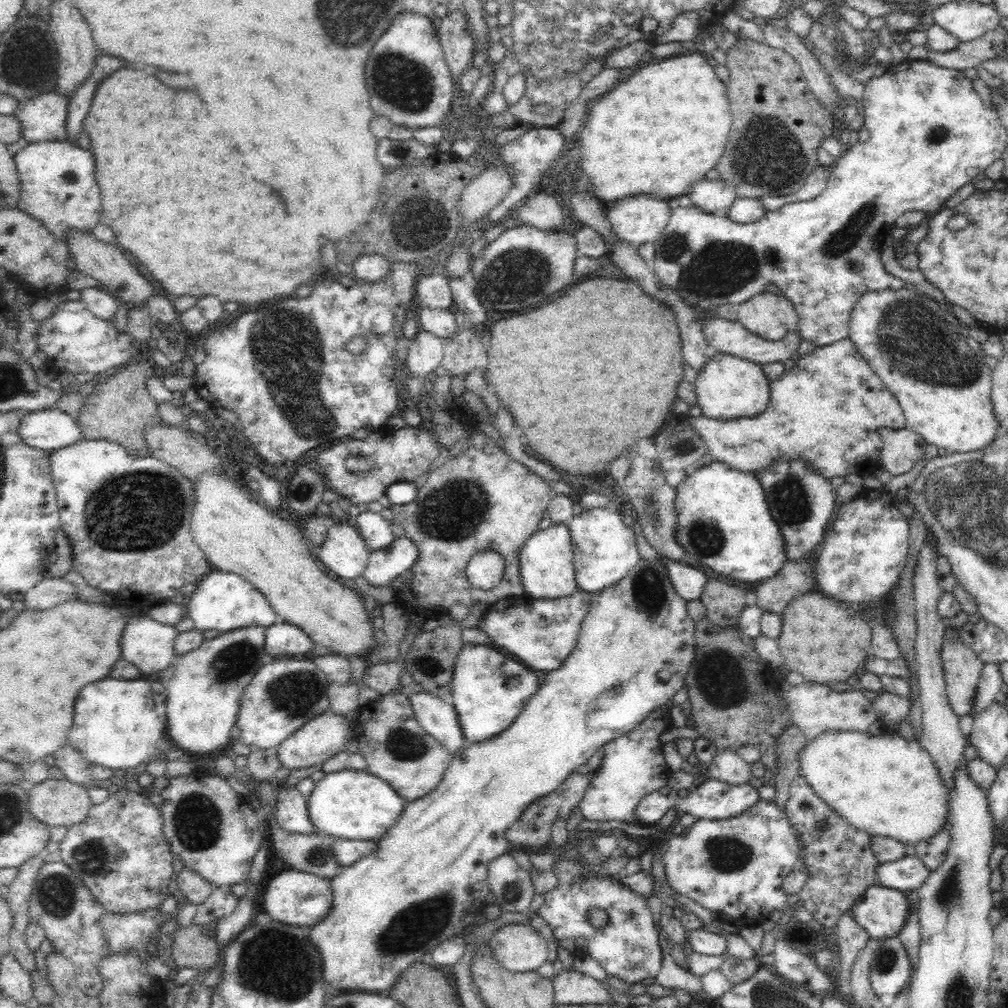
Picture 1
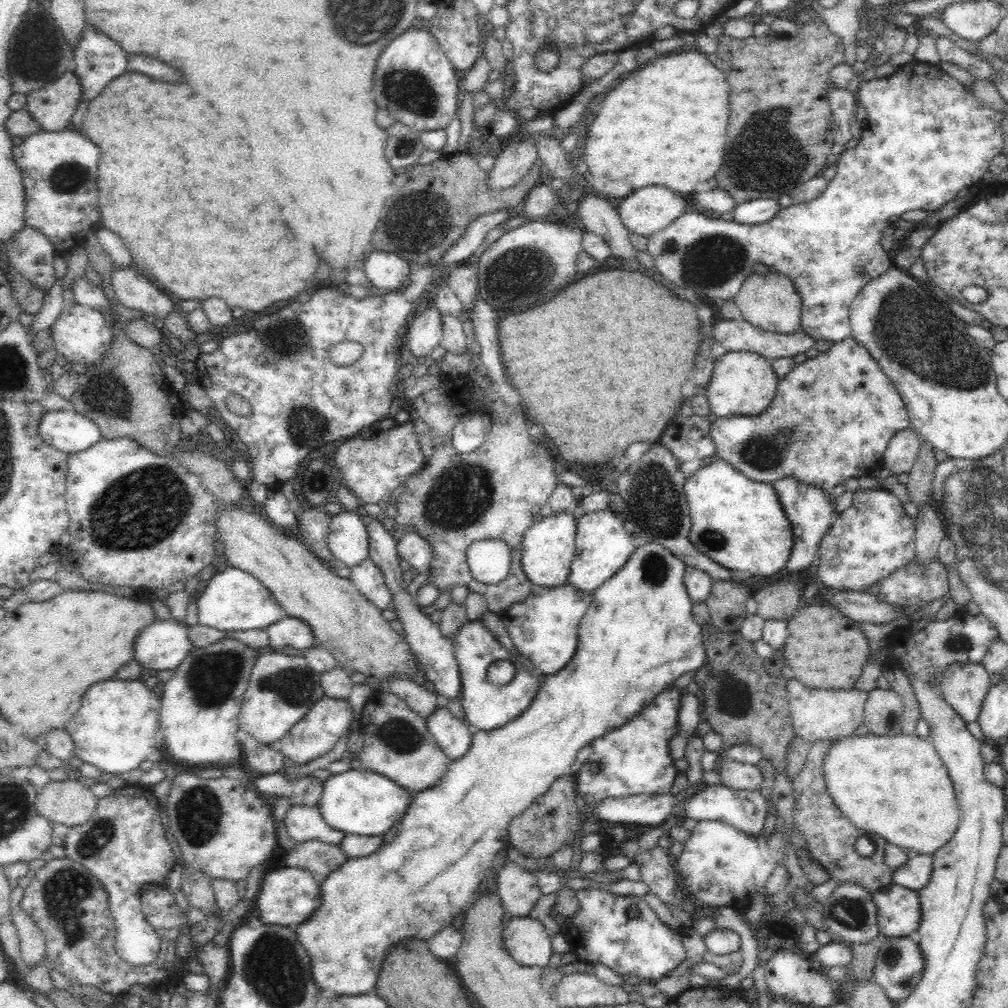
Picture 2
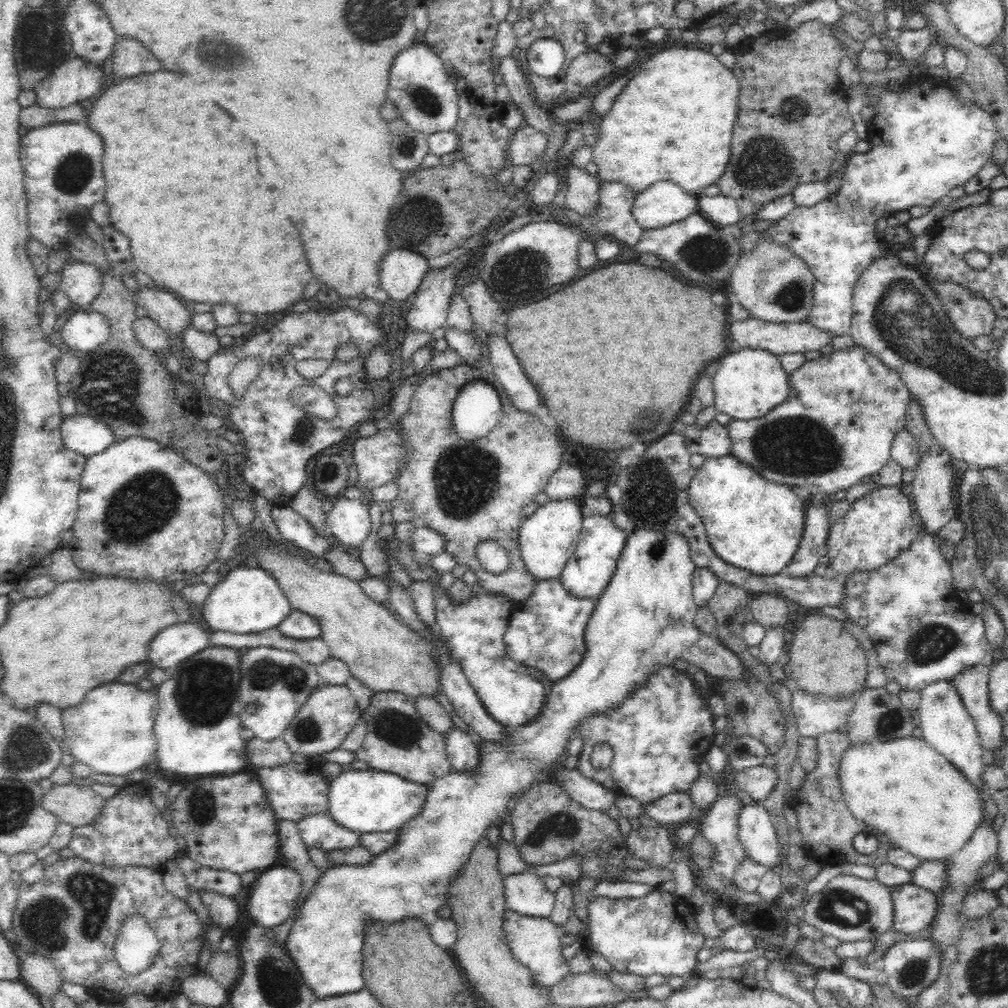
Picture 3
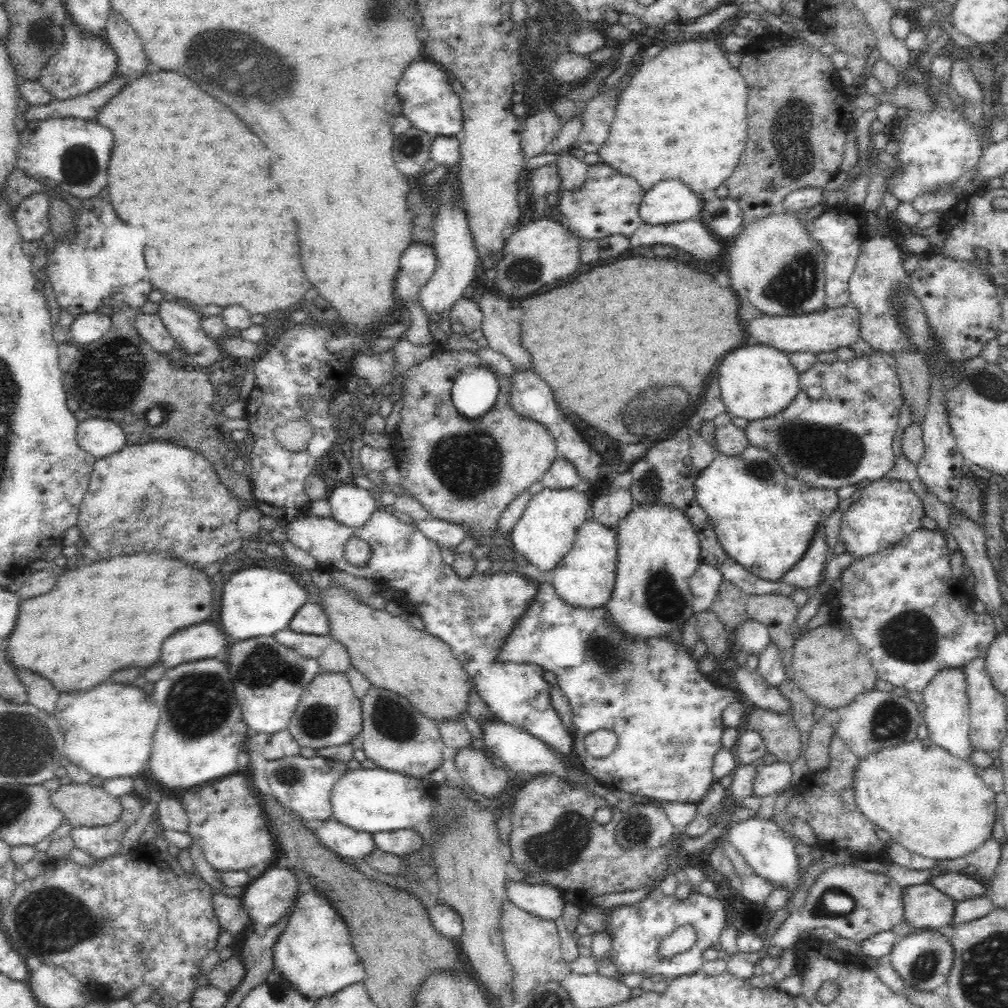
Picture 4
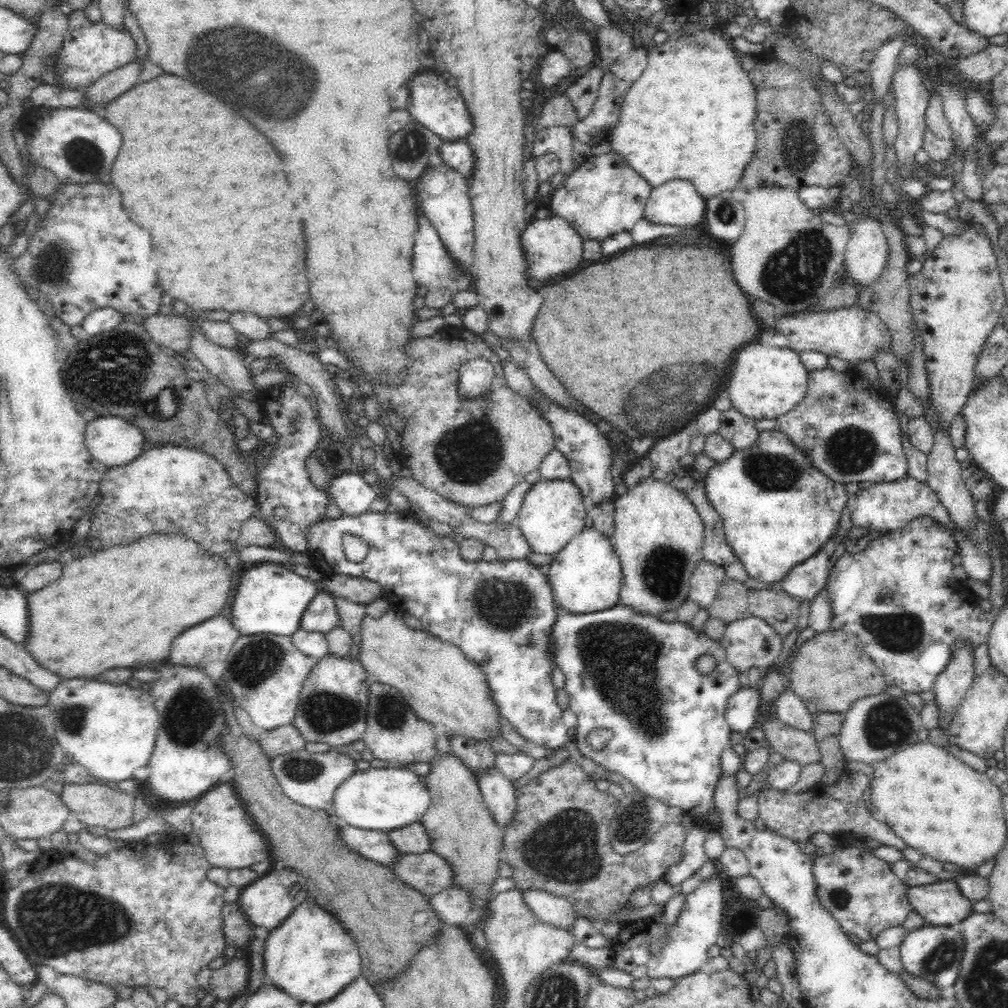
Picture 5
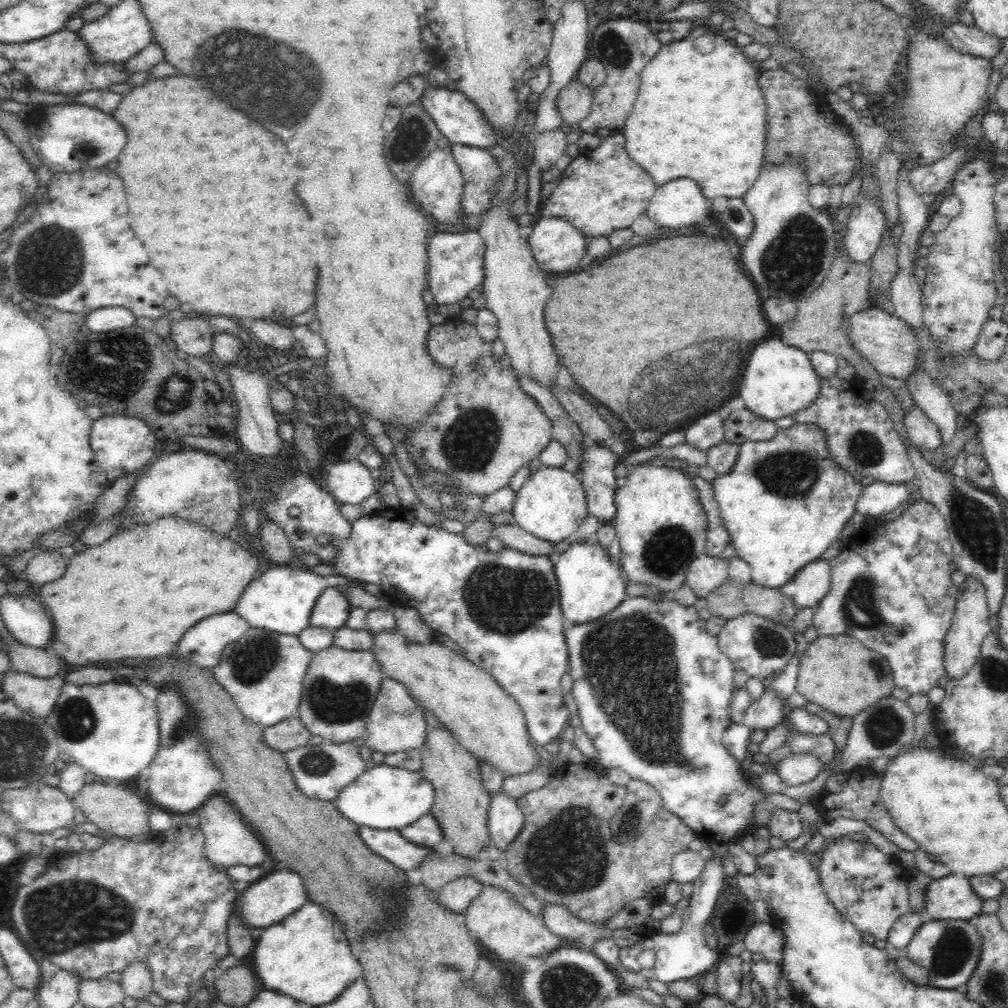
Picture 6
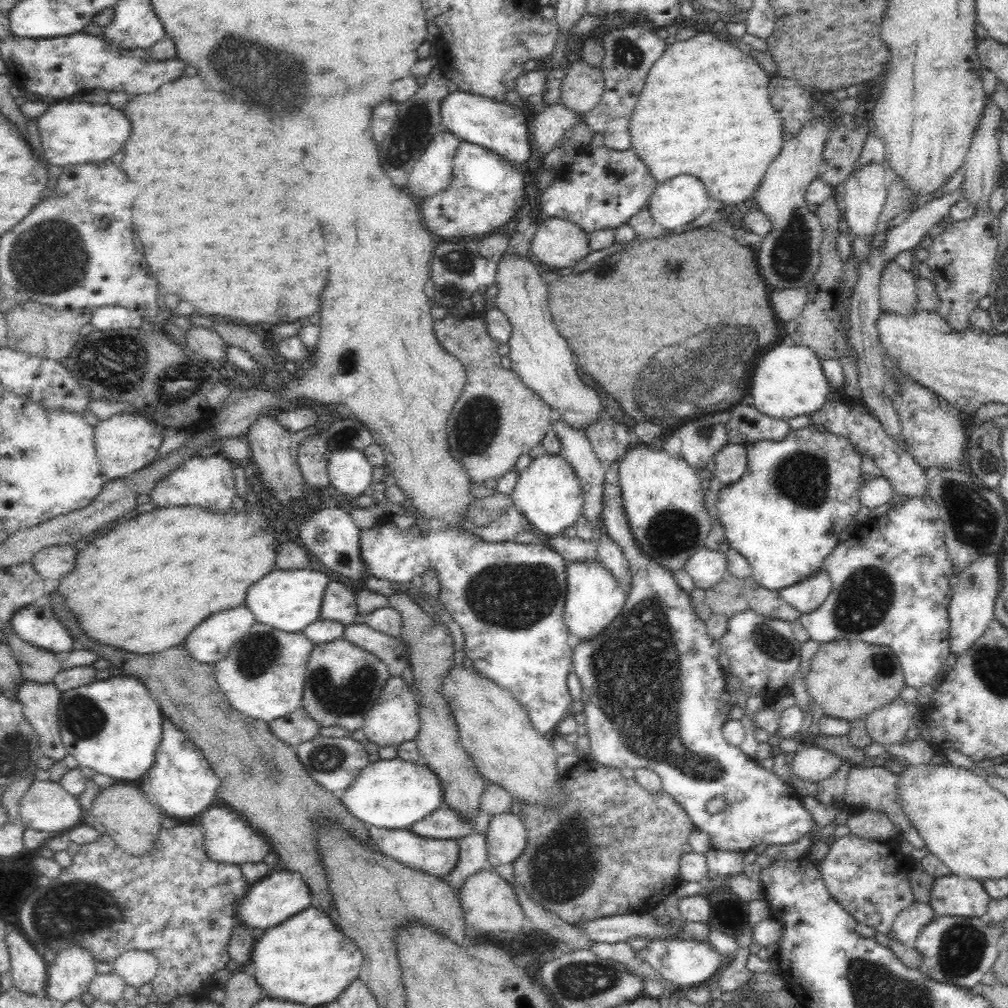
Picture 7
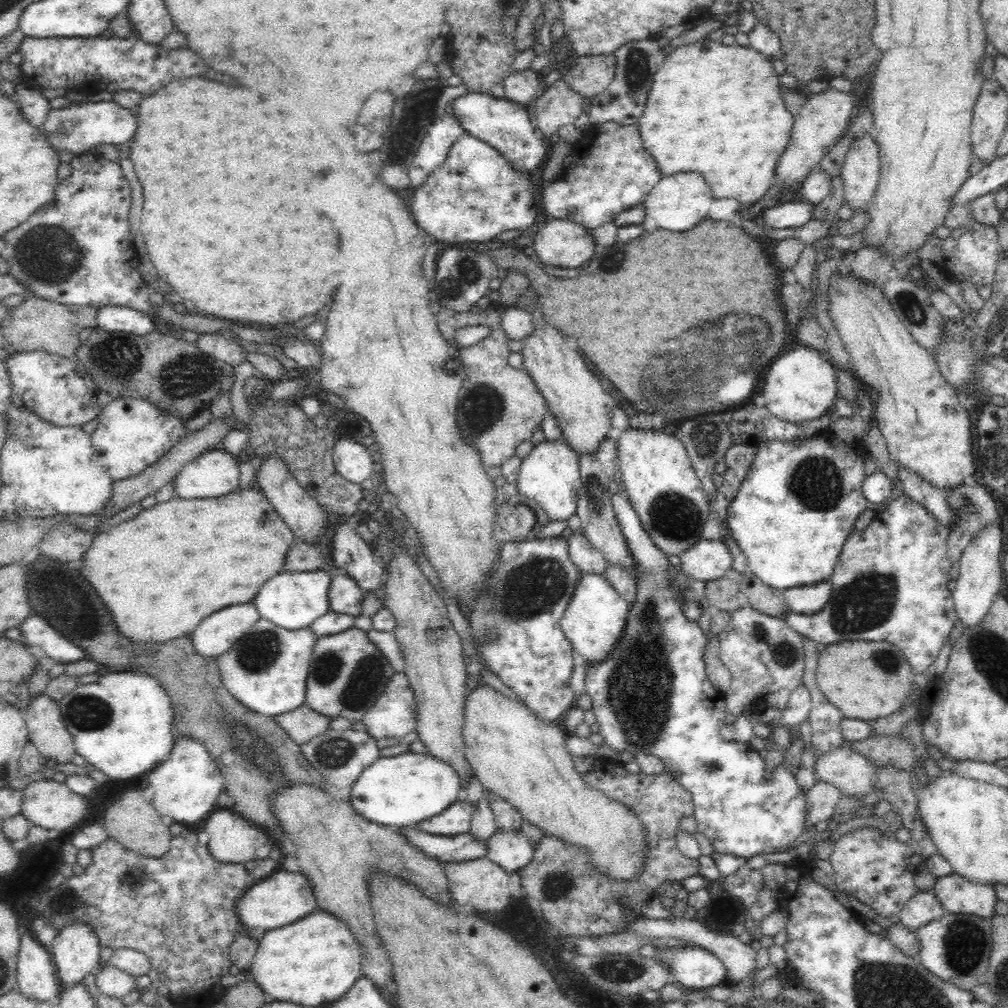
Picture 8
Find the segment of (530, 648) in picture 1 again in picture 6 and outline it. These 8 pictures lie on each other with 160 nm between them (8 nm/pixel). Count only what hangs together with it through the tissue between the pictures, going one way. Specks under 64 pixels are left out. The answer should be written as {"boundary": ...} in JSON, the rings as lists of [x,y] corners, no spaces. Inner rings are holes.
{"boundary":[[[667,595],[667,599],[660,600],[657,602],[652,601],[650,598],[646,598],[646,596],[635,596],[635,597],[625,597],[625,599],[618,605],[616,608],[613,608],[608,614],[604,614],[604,616],[600,616],[600,618],[596,618],[594,622],[592,620],[588,622],[584,622],[584,624],[567,624],[564,628],[564,638],[566,640],[566,645],[568,648],[568,663],[569,663],[569,670],[568,673],[572,675],[573,679],[573,686],[572,686],[572,695],[574,701],[576,701],[576,705],[578,705],[578,716],[580,717],[580,721],[582,722],[581,727],[583,728],[584,732],[588,734],[588,738],[592,741],[594,748],[598,750],[598,758],[599,758],[599,765],[605,768],[606,770],[609,768],[620,768],[626,772],[631,780],[640,780],[649,786],[652,786],[658,793],[661,799],[663,800],[664,807],[670,811],[672,814],[680,817],[682,822],[689,826],[695,833],[696,837],[705,840],[705,841],[717,841],[718,843],[728,843],[732,842],[735,839],[742,839],[741,834],[742,830],[746,828],[746,826],[753,826],[752,830],[757,827],[757,825],[752,824],[752,808],[754,808],[754,802],[756,800],[760,800],[760,798],[764,798],[765,795],[762,794],[759,790],[759,786],[752,788],[750,786],[750,782],[748,782],[747,777],[743,776],[740,772],[740,761],[736,761],[728,751],[726,751],[726,747],[722,742],[723,739],[723,732],[730,726],[731,720],[729,719],[729,703],[734,690],[737,688],[736,683],[734,682],[735,672],[737,671],[734,669],[732,662],[719,650],[719,645],[717,642],[717,637],[712,636],[711,633],[707,631],[706,623],[699,618],[698,613],[696,613],[696,609],[693,606],[682,606],[678,605],[676,601],[672,598],[672,595]],[[727,796],[725,802],[721,802],[721,798]]]}

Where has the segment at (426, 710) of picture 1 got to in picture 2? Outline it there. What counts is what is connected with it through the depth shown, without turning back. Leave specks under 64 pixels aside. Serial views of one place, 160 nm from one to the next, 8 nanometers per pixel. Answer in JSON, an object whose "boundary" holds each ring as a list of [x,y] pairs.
{"boundary":[[[436,706],[433,714],[425,722],[438,746],[452,761],[464,756],[470,748],[472,730],[465,720],[455,718],[447,707]]]}

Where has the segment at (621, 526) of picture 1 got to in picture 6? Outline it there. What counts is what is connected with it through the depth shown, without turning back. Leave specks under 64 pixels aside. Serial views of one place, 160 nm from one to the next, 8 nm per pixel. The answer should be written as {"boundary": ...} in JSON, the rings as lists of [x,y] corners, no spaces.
{"boundary":[[[597,537],[572,539],[570,546],[554,560],[554,574],[560,593],[560,606],[567,624],[584,624],[608,614],[625,599],[625,582],[621,568],[600,546]]]}

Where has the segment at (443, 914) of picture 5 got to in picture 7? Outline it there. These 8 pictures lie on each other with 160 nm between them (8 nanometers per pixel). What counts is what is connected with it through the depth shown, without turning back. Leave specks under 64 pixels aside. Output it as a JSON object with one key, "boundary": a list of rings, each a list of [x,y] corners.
{"boundary":[[[472,832],[457,838],[459,844],[458,862],[445,880],[452,889],[460,890],[466,879],[486,867],[487,844],[482,834]]]}

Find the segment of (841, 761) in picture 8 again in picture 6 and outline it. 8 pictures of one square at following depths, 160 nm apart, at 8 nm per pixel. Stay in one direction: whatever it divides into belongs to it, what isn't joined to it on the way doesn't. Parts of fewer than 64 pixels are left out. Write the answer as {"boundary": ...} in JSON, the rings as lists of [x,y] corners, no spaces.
{"boundary":[[[791,753],[781,760],[775,768],[782,783],[788,787],[810,782],[824,768],[818,758],[808,753]]]}

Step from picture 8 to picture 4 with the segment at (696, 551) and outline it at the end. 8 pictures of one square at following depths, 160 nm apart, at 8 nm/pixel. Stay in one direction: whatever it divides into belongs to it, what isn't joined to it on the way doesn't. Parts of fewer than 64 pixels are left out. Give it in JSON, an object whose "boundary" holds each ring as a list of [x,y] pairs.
{"boundary":[[[706,563],[699,565],[689,582],[695,613],[709,610],[723,581],[718,568]]]}

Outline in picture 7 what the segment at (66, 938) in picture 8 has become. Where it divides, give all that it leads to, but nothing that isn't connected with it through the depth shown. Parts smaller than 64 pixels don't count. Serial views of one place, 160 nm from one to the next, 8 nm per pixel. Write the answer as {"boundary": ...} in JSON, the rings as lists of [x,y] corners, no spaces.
{"boundary":[[[76,945],[55,956],[48,963],[44,996],[62,1006],[87,992],[96,974],[96,959],[92,958],[90,951]]]}

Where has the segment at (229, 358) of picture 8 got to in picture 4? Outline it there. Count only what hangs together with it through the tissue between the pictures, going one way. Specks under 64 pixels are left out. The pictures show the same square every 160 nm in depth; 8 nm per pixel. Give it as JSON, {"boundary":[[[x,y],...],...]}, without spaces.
{"boundary":[[[140,312],[133,325],[136,332],[155,350],[155,354],[169,354],[177,347],[176,341],[166,331],[158,313],[144,314]]]}

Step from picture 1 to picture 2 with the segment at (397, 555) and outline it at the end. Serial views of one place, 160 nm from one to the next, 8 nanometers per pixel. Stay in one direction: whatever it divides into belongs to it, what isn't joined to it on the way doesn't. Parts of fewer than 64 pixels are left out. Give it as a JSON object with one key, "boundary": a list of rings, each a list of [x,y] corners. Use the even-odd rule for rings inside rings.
{"boundary":[[[411,530],[400,538],[396,545],[396,553],[412,568],[418,568],[419,572],[428,572],[432,560],[432,547],[416,531]],[[370,557],[351,568],[351,577],[349,579],[360,591],[360,594],[363,594],[381,611],[394,610],[392,601],[389,598],[384,573]]]}

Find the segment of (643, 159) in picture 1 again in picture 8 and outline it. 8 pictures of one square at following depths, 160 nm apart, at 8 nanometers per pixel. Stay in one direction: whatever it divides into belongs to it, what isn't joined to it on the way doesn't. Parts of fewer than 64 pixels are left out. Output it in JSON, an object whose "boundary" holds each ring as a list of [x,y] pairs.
{"boundary":[[[704,37],[692,44],[678,46],[678,48],[667,54],[664,62],[654,74],[652,86],[648,90],[644,112],[642,112],[642,116],[640,116],[637,123],[644,149],[654,157],[662,177],[678,174],[678,172],[700,172],[706,178],[714,198],[736,198],[742,204],[754,204],[776,182],[774,180],[776,160],[780,159],[780,152],[784,152],[784,148],[786,148],[792,134],[795,118],[784,107],[780,96],[781,91],[778,75],[776,75],[772,63],[770,63],[770,59],[749,46],[741,46],[738,43],[726,46],[720,41],[717,42],[708,37]]]}

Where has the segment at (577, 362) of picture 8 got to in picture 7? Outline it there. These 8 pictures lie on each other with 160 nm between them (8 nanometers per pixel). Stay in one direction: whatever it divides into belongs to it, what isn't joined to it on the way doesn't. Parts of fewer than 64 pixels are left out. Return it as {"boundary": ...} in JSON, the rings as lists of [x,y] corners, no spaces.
{"boundary":[[[504,252],[496,264],[494,284],[498,294],[491,305],[502,311],[512,325],[508,336],[511,370],[521,381],[540,395],[553,412],[561,415],[570,426],[584,429],[603,411],[598,392],[582,382],[574,364],[568,342],[558,334],[548,310],[548,285],[538,272],[534,259],[516,252]]]}

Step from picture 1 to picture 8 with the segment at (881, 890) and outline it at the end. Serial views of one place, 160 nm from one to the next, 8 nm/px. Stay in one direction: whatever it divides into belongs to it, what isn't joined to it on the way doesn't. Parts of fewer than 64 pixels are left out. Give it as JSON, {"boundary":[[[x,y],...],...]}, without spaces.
{"boundary":[[[953,872],[940,877],[932,891],[946,913],[976,915],[985,919],[994,915],[998,898],[992,885],[971,881]]]}

